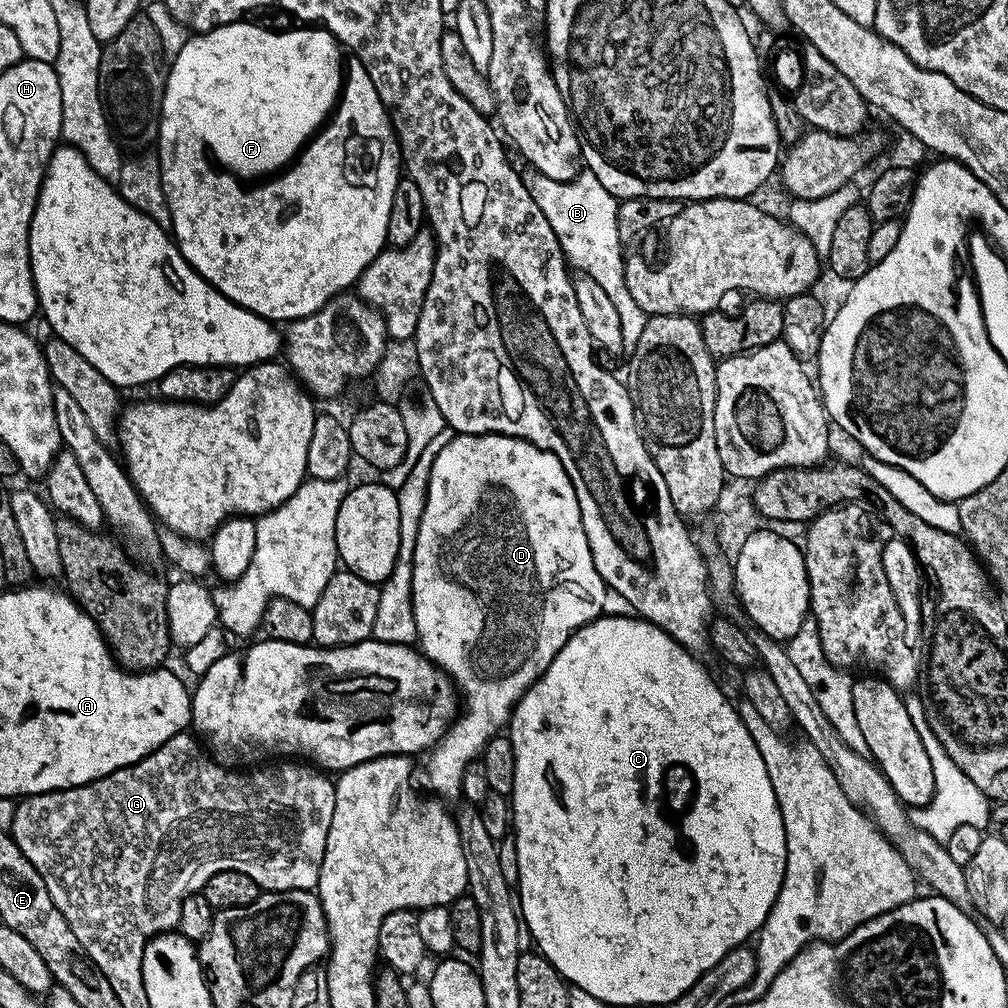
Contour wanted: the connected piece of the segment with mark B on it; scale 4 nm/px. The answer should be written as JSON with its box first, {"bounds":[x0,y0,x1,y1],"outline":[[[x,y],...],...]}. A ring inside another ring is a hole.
{"bounds":[526,170,646,345],"outline":[[[587,170],[576,173],[573,180],[555,180],[546,178],[542,173],[533,171],[532,177],[527,177],[526,183],[536,205],[546,214],[554,234],[560,239],[560,249],[564,251],[565,261],[573,269],[583,275],[594,278],[606,294],[610,294],[610,302],[618,309],[618,318],[624,323],[624,339],[629,345],[636,344],[642,338],[646,314],[630,298],[630,290],[626,290],[624,277],[624,262],[626,251],[620,245],[622,233],[618,226],[618,201],[611,196]],[[576,267],[576,268],[575,268]]]}

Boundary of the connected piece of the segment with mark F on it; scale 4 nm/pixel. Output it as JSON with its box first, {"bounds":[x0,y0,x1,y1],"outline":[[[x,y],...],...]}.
{"bounds":[160,22,402,322],"outline":[[[248,22],[223,24],[209,32],[193,35],[193,40],[181,46],[173,64],[171,61],[160,115],[160,181],[170,206],[170,232],[188,265],[238,306],[266,320],[291,322],[314,314],[327,300],[351,289],[348,287],[359,281],[366,266],[370,266],[376,255],[384,251],[388,244],[390,206],[394,202],[394,190],[402,179],[400,142],[396,139],[396,129],[392,127],[392,117],[382,98],[378,98],[378,90],[374,90],[374,82],[370,82],[370,74],[366,74],[360,61],[351,61],[344,89],[340,92],[341,49],[331,32],[318,26],[271,32],[260,24],[244,23]]]}

